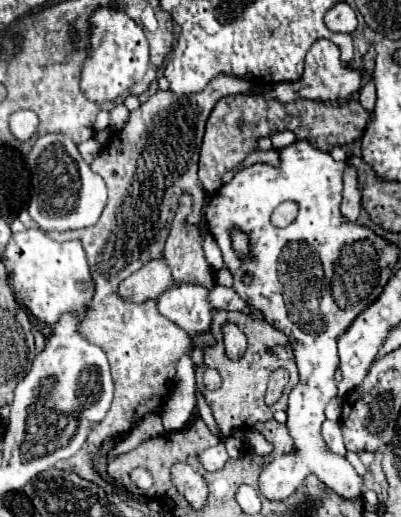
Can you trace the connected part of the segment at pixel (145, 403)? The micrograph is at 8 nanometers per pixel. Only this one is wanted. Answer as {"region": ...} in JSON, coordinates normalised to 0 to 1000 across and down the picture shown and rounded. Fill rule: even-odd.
{"region":[[[788,77],[788,85],[778,85],[761,112],[761,128],[763,135],[743,159],[643,166],[579,143],[549,143],[529,151],[494,182],[434,182],[424,174],[394,174],[359,201],[349,201],[339,217],[329,217],[314,248],[274,267],[269,282],[244,298],[234,317],[224,317],[229,329],[254,340],[269,364],[269,395],[244,433],[219,445],[115,449],[125,460],[150,468],[180,460],[204,464],[239,545],[239,569],[200,623],[200,642],[209,642],[209,654],[224,665],[249,669],[274,696],[284,778],[264,809],[224,836],[224,859],[254,863],[259,851],[339,824],[359,801],[399,793],[439,727],[439,700],[474,673],[469,646],[414,611],[399,611],[389,580],[334,588],[299,576],[289,557],[334,522],[349,522],[379,499],[404,495],[409,468],[419,460],[419,445],[454,375],[479,379],[479,410],[469,429],[494,433],[504,426],[509,364],[489,333],[509,240],[529,209],[549,190],[584,182],[648,178],[663,193],[693,197],[728,197],[743,190],[828,197],[868,190],[898,170],[903,139],[853,128],[848,97],[823,77]]]}

